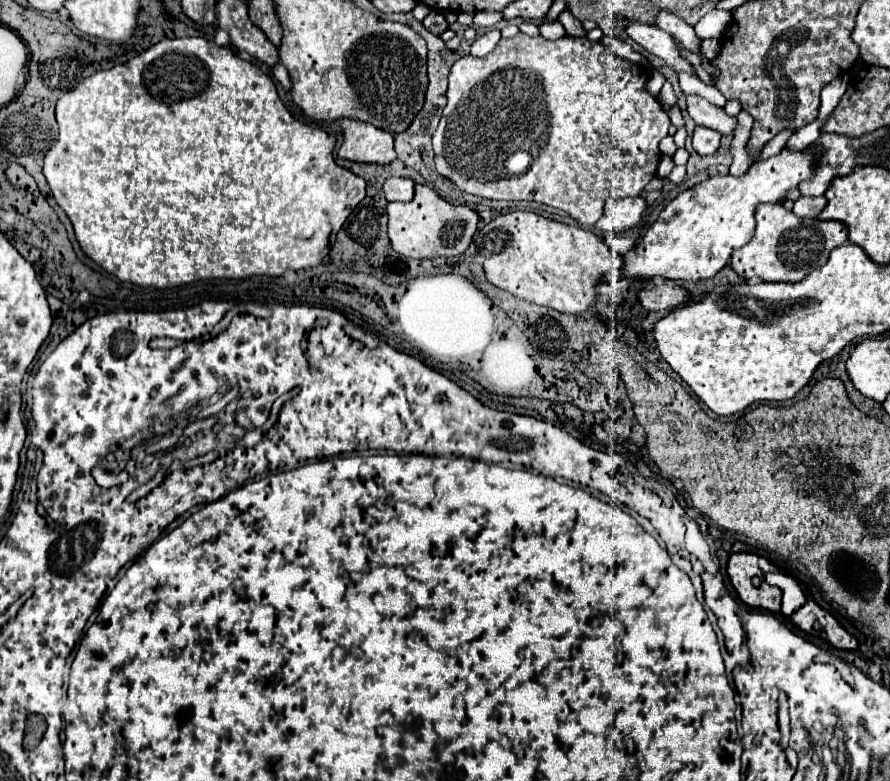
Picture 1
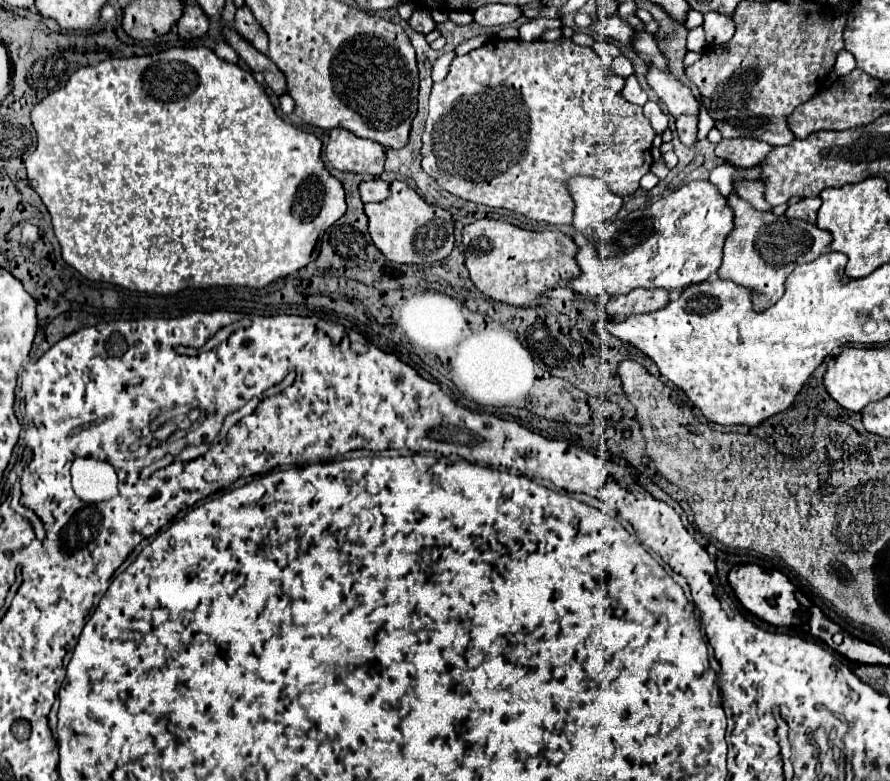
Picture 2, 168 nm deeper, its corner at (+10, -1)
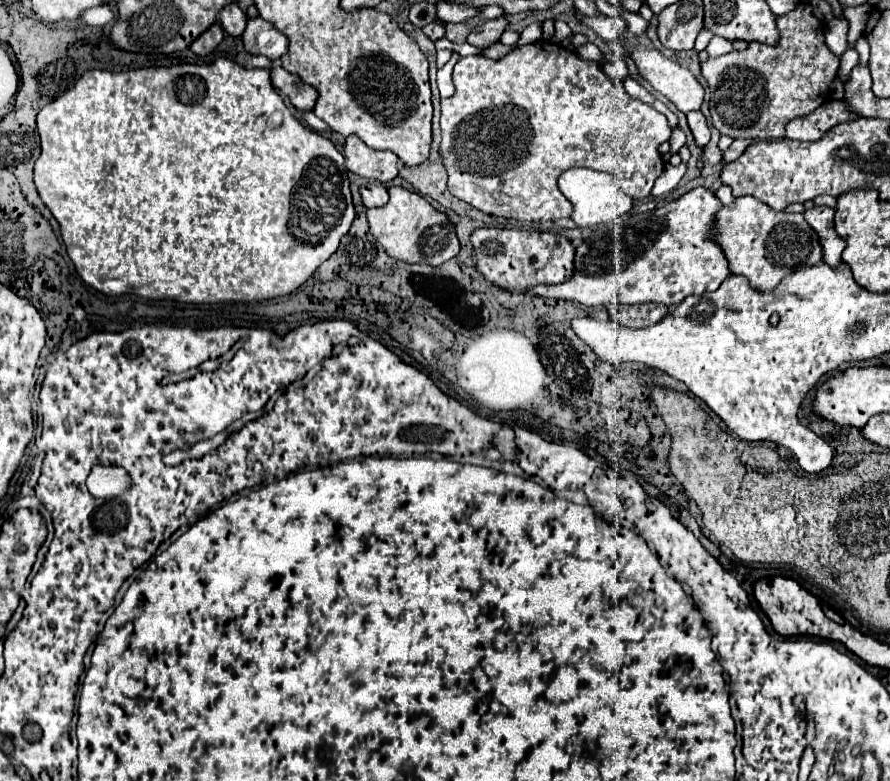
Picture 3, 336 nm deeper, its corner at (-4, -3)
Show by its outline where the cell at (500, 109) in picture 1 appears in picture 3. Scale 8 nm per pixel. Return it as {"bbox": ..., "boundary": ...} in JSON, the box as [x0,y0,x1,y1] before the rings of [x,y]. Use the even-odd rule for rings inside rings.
{"bbox":[440,40,672,222],"boundary":[[[538,40],[534,44],[520,46],[520,48],[512,50],[502,60],[488,60],[488,58],[482,58],[482,56],[466,56],[454,66],[454,86],[456,86],[456,94],[452,98],[442,100],[442,116],[440,116],[440,126],[442,126],[440,154],[442,154],[444,166],[448,170],[448,190],[450,190],[452,196],[456,196],[458,200],[464,200],[466,204],[470,204],[472,208],[476,208],[476,210],[480,210],[484,214],[516,218],[516,220],[534,220],[534,222],[568,218],[570,216],[570,202],[558,190],[556,180],[564,170],[574,168],[574,166],[602,170],[602,172],[608,172],[608,174],[620,178],[624,186],[630,186],[630,190],[624,190],[624,192],[628,196],[632,196],[634,200],[646,198],[650,194],[656,178],[664,170],[664,160],[662,160],[662,156],[658,152],[658,146],[662,142],[670,140],[670,134],[672,134],[666,116],[660,114],[658,110],[654,110],[648,104],[628,104],[630,96],[626,94],[620,80],[612,80],[602,70],[602,66],[598,62],[582,60],[574,50],[568,50],[568,48],[564,48],[560,44],[554,44],[554,42],[548,42],[548,40]]]}

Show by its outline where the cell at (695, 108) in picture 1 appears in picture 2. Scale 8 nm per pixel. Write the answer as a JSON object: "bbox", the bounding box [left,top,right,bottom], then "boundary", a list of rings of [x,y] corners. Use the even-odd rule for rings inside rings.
{"bbox":[648,66,698,118],"boundary":[[[650,66],[648,84],[658,94],[658,98],[666,104],[668,112],[674,118],[678,118],[678,116],[696,116],[698,118],[698,100],[694,98],[692,90],[688,86],[684,86],[680,80],[676,80],[672,74]]]}

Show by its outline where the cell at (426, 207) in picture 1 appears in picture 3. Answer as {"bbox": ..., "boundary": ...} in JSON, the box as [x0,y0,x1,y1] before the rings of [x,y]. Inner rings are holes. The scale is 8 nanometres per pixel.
{"bbox":[366,188,460,266],"boundary":[[[388,188],[388,196],[390,200],[386,206],[366,210],[370,232],[382,244],[388,256],[410,264],[440,266],[458,254],[460,244],[456,238],[456,230],[446,214],[434,210],[420,194],[406,188]]]}

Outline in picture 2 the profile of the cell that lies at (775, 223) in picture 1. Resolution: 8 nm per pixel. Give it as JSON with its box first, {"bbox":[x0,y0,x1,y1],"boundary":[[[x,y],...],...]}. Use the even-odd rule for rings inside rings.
{"bbox":[718,192,832,310],"boundary":[[[734,192],[728,196],[728,204],[734,210],[736,228],[726,238],[724,256],[718,274],[724,280],[732,280],[740,286],[756,290],[760,298],[756,300],[758,304],[756,308],[760,310],[774,304],[784,294],[784,282],[796,266],[816,260],[830,246],[832,234],[820,230],[816,224],[798,218],[760,212],[752,208],[748,202],[740,200]]]}

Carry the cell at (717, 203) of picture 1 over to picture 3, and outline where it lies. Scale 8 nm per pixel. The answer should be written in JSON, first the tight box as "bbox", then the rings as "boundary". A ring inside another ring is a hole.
{"bbox":[528,188,728,306],"boundary":[[[694,188],[680,196],[674,202],[668,202],[652,212],[636,214],[636,216],[620,216],[606,226],[598,226],[588,240],[582,240],[576,246],[574,254],[574,274],[570,280],[554,286],[534,286],[528,292],[542,298],[562,298],[570,302],[578,302],[582,306],[608,306],[608,304],[664,304],[674,306],[680,304],[690,294],[714,292],[728,276],[728,260],[718,244],[708,240],[708,232],[714,222],[714,214],[720,210],[720,200],[714,192],[706,188]]]}

